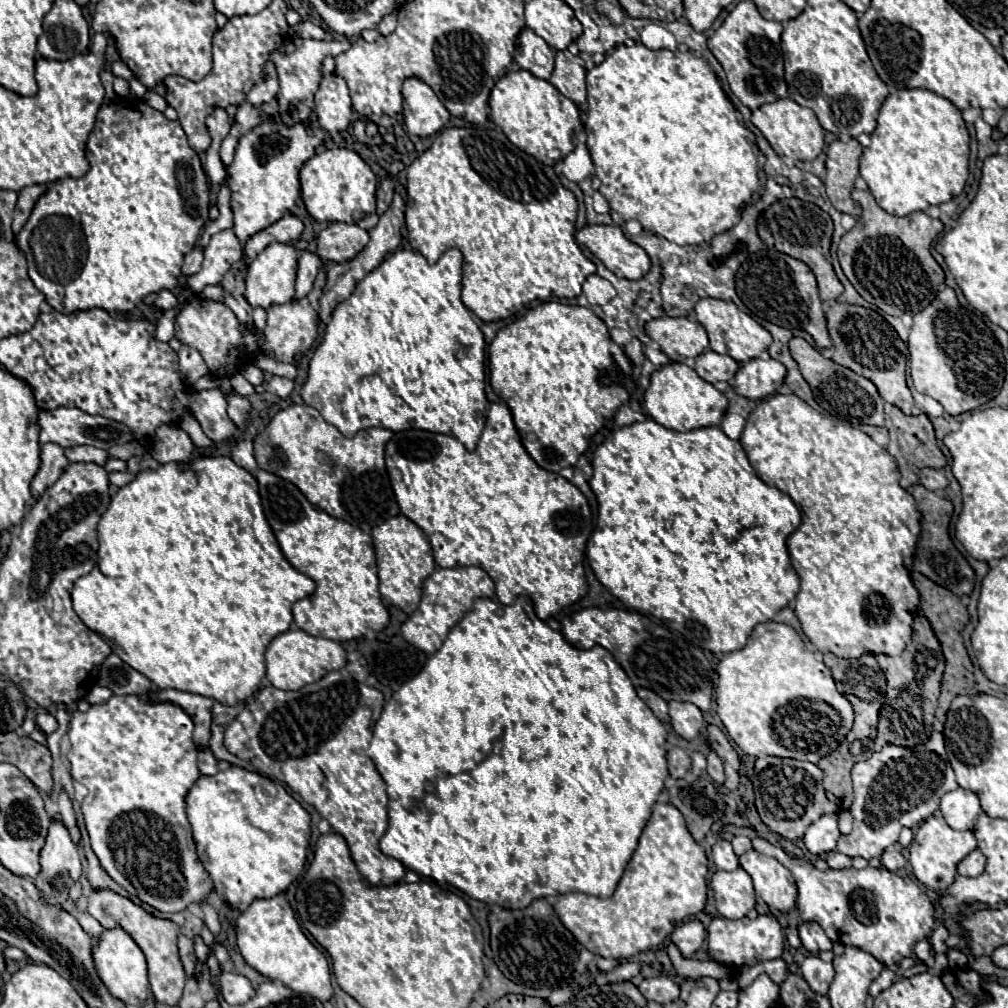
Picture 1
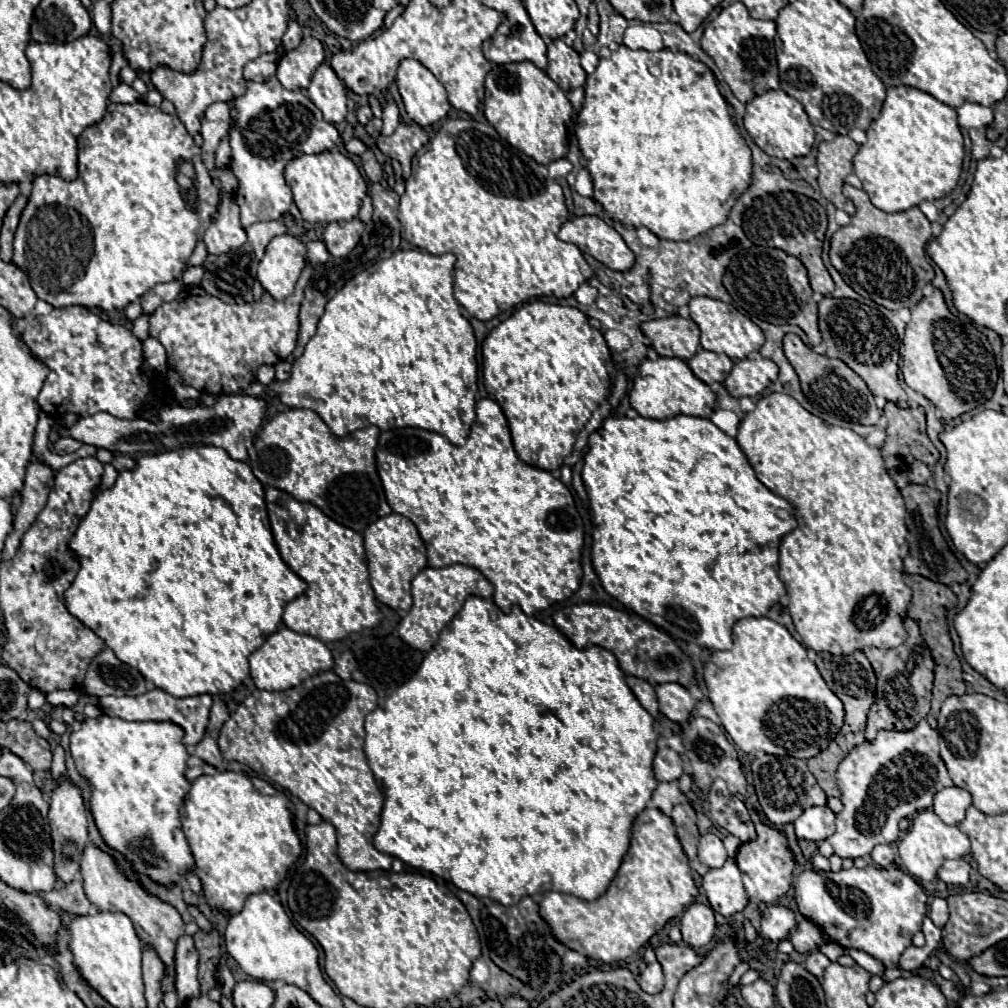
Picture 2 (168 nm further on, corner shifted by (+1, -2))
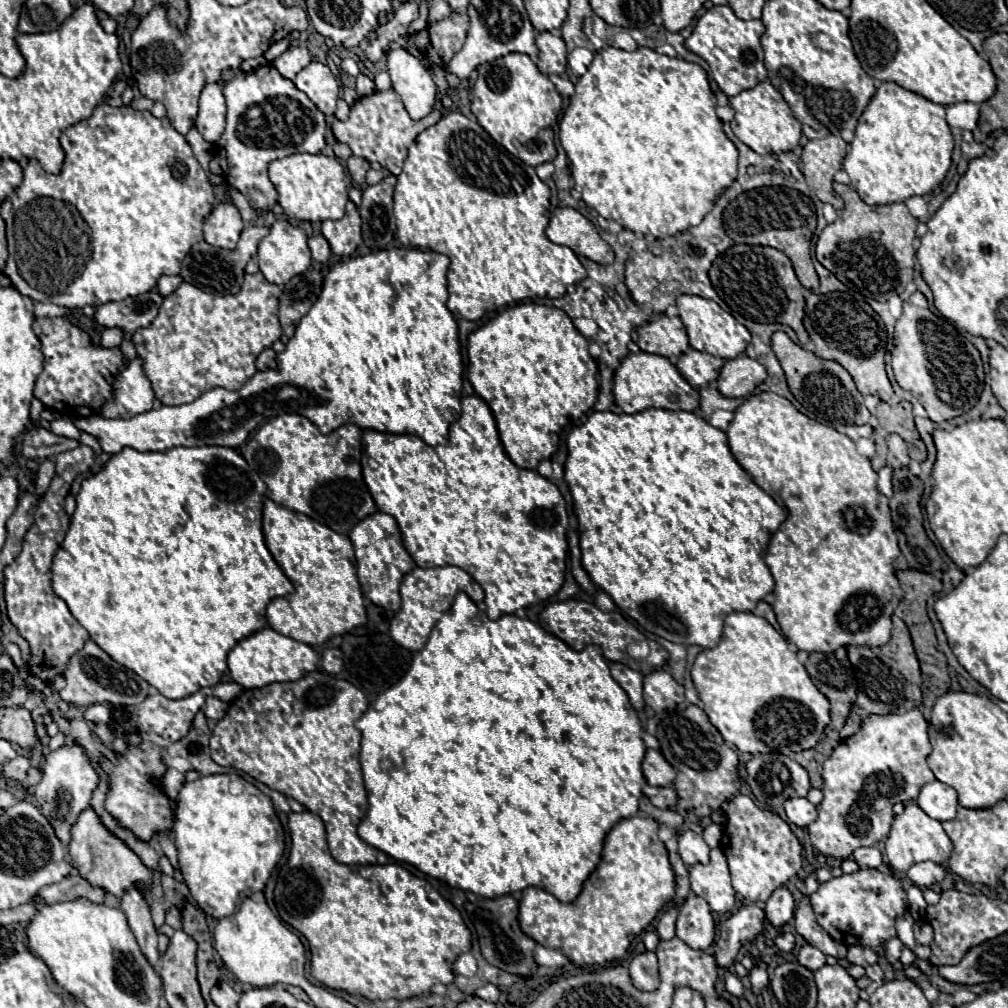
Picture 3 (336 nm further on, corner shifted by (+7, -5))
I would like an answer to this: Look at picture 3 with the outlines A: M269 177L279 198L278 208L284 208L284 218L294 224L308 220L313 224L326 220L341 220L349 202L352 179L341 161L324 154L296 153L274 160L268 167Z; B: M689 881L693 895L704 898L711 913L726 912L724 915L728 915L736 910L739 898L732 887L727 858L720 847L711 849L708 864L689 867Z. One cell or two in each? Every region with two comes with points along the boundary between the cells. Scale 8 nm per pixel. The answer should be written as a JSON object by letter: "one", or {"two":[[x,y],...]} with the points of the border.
{"A":"one","B":"one"}

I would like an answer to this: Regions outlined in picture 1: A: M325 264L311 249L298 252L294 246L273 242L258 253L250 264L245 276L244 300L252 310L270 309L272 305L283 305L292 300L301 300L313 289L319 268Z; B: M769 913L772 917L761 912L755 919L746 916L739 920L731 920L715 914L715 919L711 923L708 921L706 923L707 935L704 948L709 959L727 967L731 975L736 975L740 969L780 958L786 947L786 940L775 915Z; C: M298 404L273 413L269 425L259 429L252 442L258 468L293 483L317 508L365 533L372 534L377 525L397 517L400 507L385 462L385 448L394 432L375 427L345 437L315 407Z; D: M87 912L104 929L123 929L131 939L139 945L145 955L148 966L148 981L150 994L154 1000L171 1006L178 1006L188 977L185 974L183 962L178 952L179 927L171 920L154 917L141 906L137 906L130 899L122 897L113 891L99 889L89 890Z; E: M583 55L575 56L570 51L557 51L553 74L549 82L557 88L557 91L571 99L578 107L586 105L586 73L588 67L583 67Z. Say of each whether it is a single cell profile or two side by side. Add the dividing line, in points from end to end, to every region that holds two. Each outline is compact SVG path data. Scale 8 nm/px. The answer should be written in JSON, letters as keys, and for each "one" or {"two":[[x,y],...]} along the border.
{"A":{"two":[[299,252],[294,283],[294,299]]},"B":"one","C":"one","D":"one","E":"one"}

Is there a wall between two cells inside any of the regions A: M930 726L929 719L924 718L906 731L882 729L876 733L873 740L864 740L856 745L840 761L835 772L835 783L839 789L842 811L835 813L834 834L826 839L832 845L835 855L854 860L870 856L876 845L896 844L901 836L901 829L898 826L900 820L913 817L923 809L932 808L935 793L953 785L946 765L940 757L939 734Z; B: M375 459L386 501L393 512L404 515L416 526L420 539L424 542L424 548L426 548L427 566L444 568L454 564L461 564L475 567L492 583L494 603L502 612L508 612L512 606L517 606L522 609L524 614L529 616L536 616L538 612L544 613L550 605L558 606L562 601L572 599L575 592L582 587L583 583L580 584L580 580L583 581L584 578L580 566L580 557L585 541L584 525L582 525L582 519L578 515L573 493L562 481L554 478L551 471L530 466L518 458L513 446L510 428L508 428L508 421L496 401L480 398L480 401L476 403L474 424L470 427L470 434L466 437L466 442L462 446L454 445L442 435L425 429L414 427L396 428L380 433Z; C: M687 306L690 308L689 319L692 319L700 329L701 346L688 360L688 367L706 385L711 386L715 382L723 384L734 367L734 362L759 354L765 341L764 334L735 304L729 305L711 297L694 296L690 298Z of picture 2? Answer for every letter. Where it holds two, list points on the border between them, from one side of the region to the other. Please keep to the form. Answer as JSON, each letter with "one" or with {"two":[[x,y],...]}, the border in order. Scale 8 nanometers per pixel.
{"A":"one","B":"one","C":{"two":[[701,348],[727,354],[734,361]]}}

